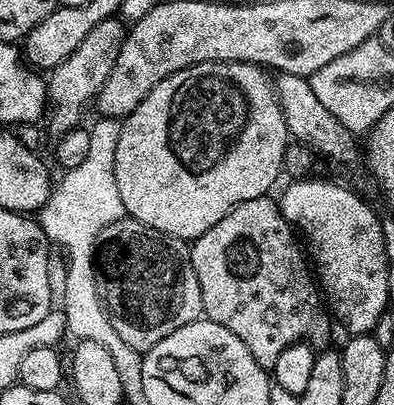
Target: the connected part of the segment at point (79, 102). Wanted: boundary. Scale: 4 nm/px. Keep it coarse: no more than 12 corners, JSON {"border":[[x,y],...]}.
{"border":[[105,19],[55,69],[51,129],[80,128],[117,63],[125,25]]}

